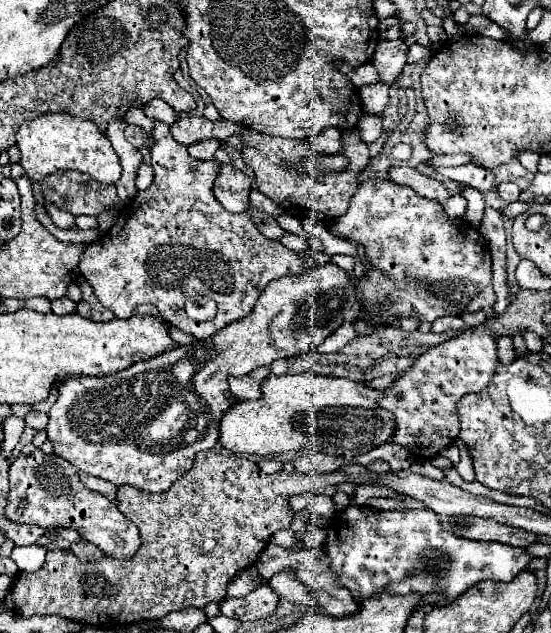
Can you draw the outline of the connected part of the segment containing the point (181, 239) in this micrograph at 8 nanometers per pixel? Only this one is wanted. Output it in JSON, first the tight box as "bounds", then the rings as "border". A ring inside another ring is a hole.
{"bounds":[80,119,304,339],"border":[[[154,119],[154,145],[152,145],[152,161],[150,161],[150,165],[154,167],[154,181],[152,181],[152,185],[150,185],[148,189],[144,189],[144,191],[138,191],[138,193],[134,195],[134,199],[130,199],[130,201],[120,209],[118,221],[112,225],[112,229],[106,233],[106,237],[100,237],[98,241],[88,243],[88,251],[84,253],[84,259],[80,259],[80,273],[82,273],[82,275],[90,281],[90,285],[94,287],[94,295],[98,297],[98,301],[100,301],[104,307],[108,307],[116,317],[128,319],[128,317],[132,315],[132,309],[134,309],[136,305],[140,305],[140,303],[152,303],[154,307],[158,307],[158,311],[162,313],[162,317],[164,317],[168,323],[176,325],[178,329],[182,329],[182,331],[188,333],[188,335],[194,335],[196,339],[204,339],[204,337],[210,337],[210,335],[214,335],[216,331],[220,331],[224,325],[228,325],[228,323],[232,323],[232,321],[238,321],[238,319],[246,317],[246,315],[252,311],[252,307],[254,307],[258,295],[266,289],[266,285],[268,285],[272,279],[280,279],[280,277],[284,277],[284,275],[300,275],[300,273],[304,273],[304,263],[300,261],[300,257],[298,257],[292,249],[284,247],[280,241],[266,239],[266,237],[256,229],[252,217],[250,217],[246,211],[244,211],[244,213],[230,213],[230,211],[226,211],[226,209],[216,201],[216,197],[212,195],[212,183],[214,183],[216,175],[218,175],[220,163],[214,161],[214,159],[212,159],[212,161],[196,161],[194,157],[190,157],[188,151],[186,151],[186,145],[176,143],[176,139],[172,137],[170,125],[166,125],[164,121],[158,121],[158,119]],[[192,295],[208,295],[208,297],[212,297],[212,299],[216,301],[218,313],[216,313],[216,317],[214,317],[212,321],[208,321],[208,323],[198,323],[198,321],[194,321],[194,319],[190,319],[190,317],[186,315],[184,303],[186,303],[186,299],[192,297]]]}

